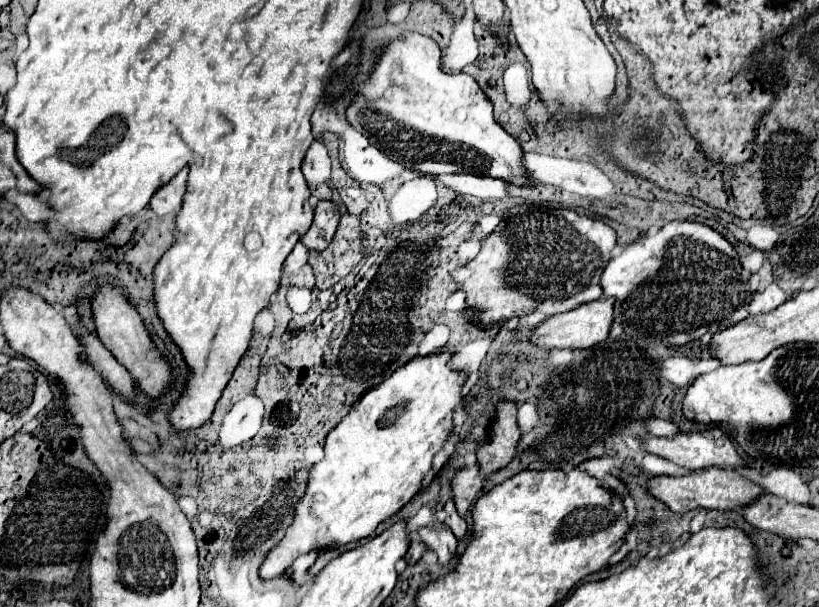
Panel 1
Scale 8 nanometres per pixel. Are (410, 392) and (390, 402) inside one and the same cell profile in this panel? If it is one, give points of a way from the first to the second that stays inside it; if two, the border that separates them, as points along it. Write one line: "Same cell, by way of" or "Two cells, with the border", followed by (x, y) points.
Same cell, by way of (400, 395)

